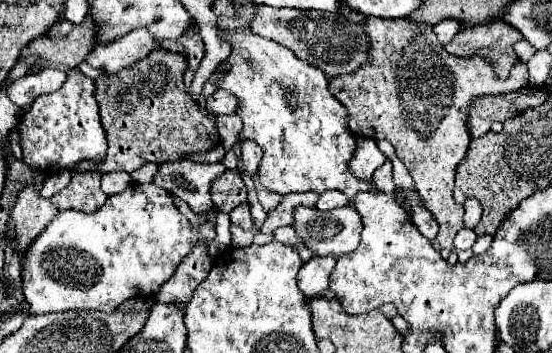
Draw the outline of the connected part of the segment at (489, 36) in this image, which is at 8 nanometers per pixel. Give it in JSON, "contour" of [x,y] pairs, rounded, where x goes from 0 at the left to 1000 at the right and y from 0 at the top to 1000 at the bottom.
{"contour":[[[888,59],[880,71],[862,71],[859,82],[833,88],[812,127],[808,144],[826,161],[862,161],[877,156],[895,173],[902,218],[917,224],[928,184],[938,173],[928,127],[946,110],[946,99],[913,59]]]}

